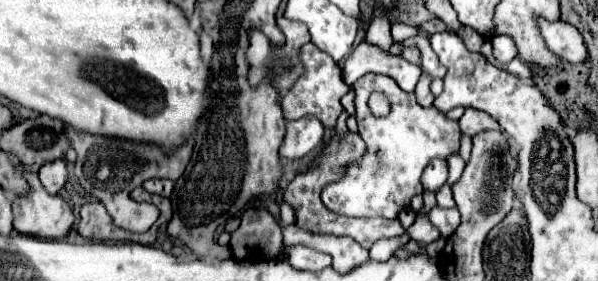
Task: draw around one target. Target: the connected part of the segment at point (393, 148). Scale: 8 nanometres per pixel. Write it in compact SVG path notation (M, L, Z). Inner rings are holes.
M365 74L361 76L361 80L357 80L357 84L353 84L357 98L355 98L355 118L359 124L359 134L363 138L363 142L367 144L367 150L363 154L363 158L355 160L353 164L349 164L349 168L345 170L343 178L339 182L327 184L325 190L321 192L321 200L325 204L325 208L329 208L335 214L341 216L381 216L381 218L397 218L397 214L409 206L411 198L415 194L421 194L421 172L425 170L425 166L433 160L433 158L441 158L445 160L451 154L459 152L459 140L461 140L461 130L459 130L459 122L447 118L441 110L437 110L435 106L421 106L415 100L413 92L405 92L397 86L395 80L389 80L389 76L377 76L377 74ZM373 90L381 90L391 104L391 112L385 118L375 118L367 106L367 98Z

